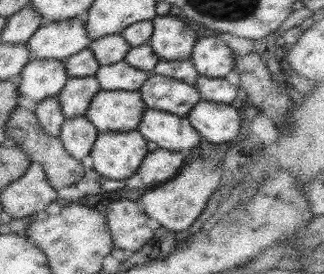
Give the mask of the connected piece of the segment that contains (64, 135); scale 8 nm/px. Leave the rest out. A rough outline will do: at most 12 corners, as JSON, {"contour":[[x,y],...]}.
{"contour":[[86,116],[65,118],[59,139],[81,161],[98,132]]}

